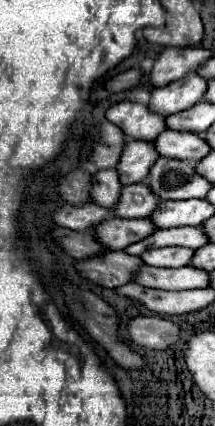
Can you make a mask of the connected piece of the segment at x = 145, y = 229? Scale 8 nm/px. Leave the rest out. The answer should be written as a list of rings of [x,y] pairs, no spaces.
[[[113,216],[93,228],[95,236],[101,244],[105,244],[111,250],[125,250],[129,244],[135,244],[139,240],[145,240],[159,228],[153,224],[151,218],[119,218]]]

